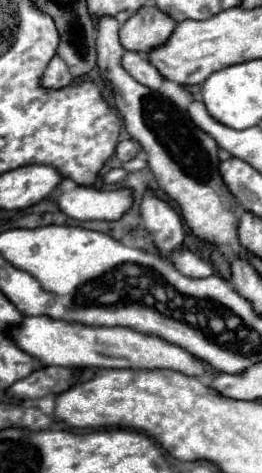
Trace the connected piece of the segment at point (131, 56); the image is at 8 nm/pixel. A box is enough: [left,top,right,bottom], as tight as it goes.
[120,51,164,89]

